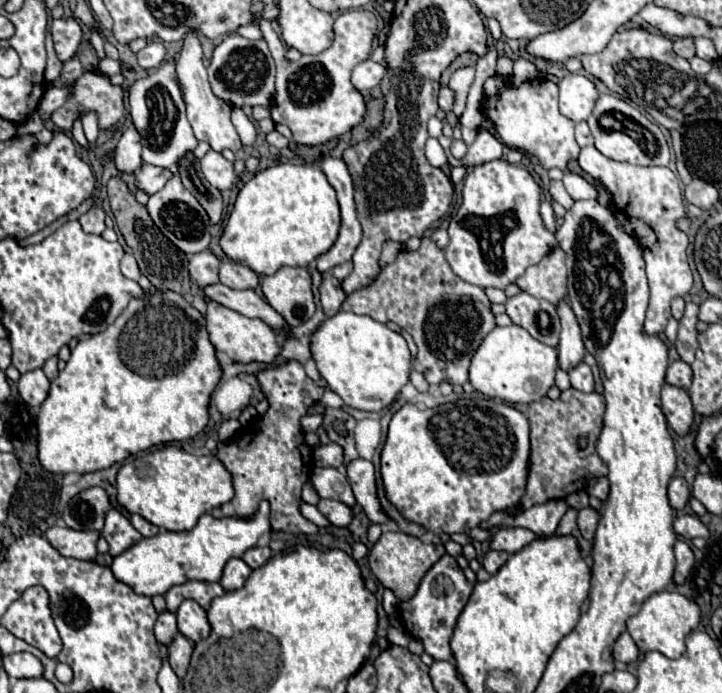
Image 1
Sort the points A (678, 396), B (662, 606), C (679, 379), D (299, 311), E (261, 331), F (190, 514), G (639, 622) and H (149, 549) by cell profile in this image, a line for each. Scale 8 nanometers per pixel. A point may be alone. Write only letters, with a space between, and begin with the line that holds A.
A
B G
C
D
E
F
H

